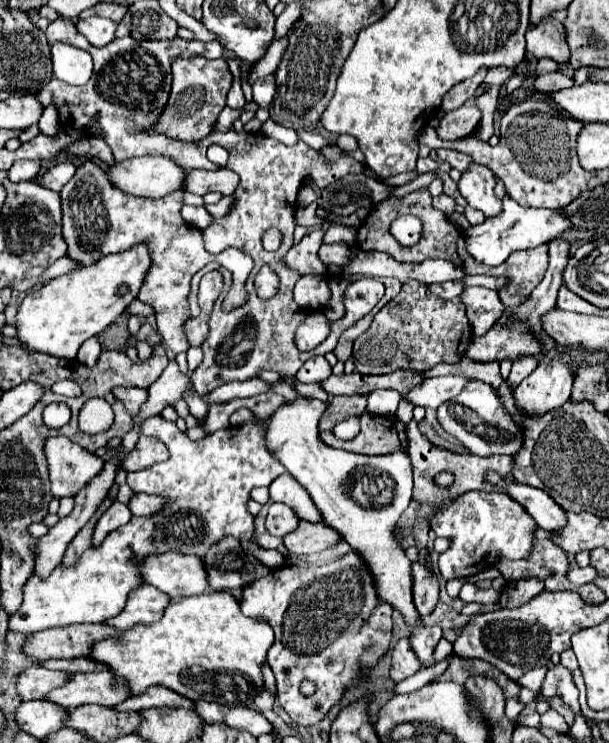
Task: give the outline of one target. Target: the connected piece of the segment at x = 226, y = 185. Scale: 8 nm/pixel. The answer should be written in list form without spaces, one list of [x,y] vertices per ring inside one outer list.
[[[220,168],[216,172],[188,170],[188,176],[190,176],[190,188],[186,188],[186,190],[194,192],[198,196],[204,196],[208,192],[232,194],[232,192],[236,192],[236,188],[240,184],[240,176],[226,168]]]

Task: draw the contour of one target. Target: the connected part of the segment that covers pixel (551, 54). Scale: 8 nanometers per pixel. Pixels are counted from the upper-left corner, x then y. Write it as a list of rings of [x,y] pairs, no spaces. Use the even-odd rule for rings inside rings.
[[[554,18],[542,20],[536,28],[526,32],[526,52],[536,58],[552,58],[558,64],[568,64],[570,48],[566,28]]]

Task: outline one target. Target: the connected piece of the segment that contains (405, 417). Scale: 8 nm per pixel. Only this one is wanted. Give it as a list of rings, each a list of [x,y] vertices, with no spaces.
[[[402,398],[402,400],[400,400],[400,406],[398,406],[398,410],[396,410],[396,416],[398,416],[404,424],[408,424],[408,422],[412,420],[412,408],[414,408],[414,404],[412,404],[410,400]]]

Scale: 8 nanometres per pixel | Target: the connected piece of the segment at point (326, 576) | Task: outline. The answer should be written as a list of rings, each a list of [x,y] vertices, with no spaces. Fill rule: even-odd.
[[[350,550],[342,558],[326,566],[282,566],[270,572],[264,578],[258,578],[242,592],[242,612],[246,616],[262,616],[268,618],[276,642],[268,652],[268,664],[276,676],[278,688],[278,702],[288,712],[288,716],[302,726],[318,724],[332,704],[336,704],[346,686],[358,676],[360,666],[374,666],[382,654],[386,654],[390,646],[390,630],[392,630],[392,606],[384,600],[378,600],[376,582],[366,560],[356,552]],[[304,680],[314,682],[316,692],[312,696],[300,694],[300,684]]]

